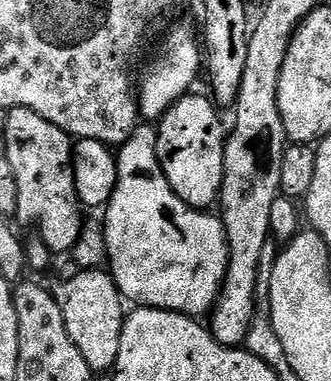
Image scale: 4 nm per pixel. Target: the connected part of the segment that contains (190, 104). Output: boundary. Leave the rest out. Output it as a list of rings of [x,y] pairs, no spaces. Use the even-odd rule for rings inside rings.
[[[190,93],[183,98],[178,99],[172,107],[169,108],[169,112],[166,115],[161,116],[159,122],[156,124],[155,130],[157,132],[157,156],[161,162],[161,168],[163,173],[167,177],[167,181],[171,185],[171,189],[183,200],[187,206],[195,207],[198,209],[212,208],[212,203],[216,204],[221,198],[221,186],[223,185],[223,177],[225,176],[225,141],[227,138],[227,127],[221,124],[222,112],[219,110],[216,102],[208,94],[196,95],[196,93]]]

